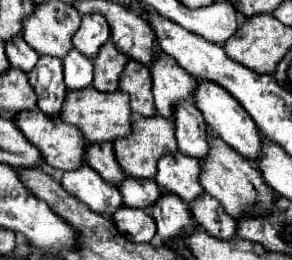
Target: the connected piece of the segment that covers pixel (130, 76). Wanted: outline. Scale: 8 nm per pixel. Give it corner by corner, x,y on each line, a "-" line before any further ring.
129,60
119,76
119,90
131,96
131,114
153,116
155,106
151,100
151,78
147,76
147,66

